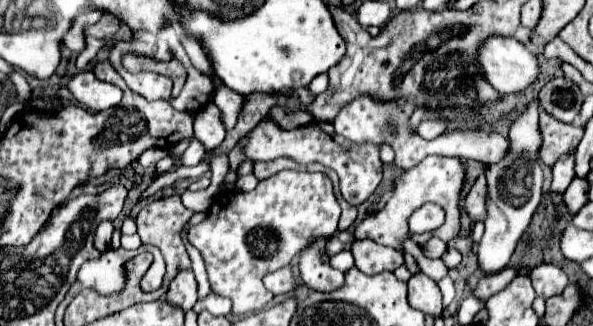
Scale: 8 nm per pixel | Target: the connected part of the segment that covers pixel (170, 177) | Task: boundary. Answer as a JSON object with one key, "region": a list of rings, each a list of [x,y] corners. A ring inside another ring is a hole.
{"region":[[[173,170],[173,172],[165,172],[165,174],[161,174],[161,176],[159,176],[159,178],[157,178],[157,180],[147,188],[147,190],[143,190],[143,192],[141,192],[139,202],[141,202],[141,200],[145,200],[145,198],[149,198],[149,196],[153,196],[153,194],[155,194],[155,192],[159,192],[161,188],[171,186],[175,180],[177,180],[177,178],[175,178],[175,170]]]}

